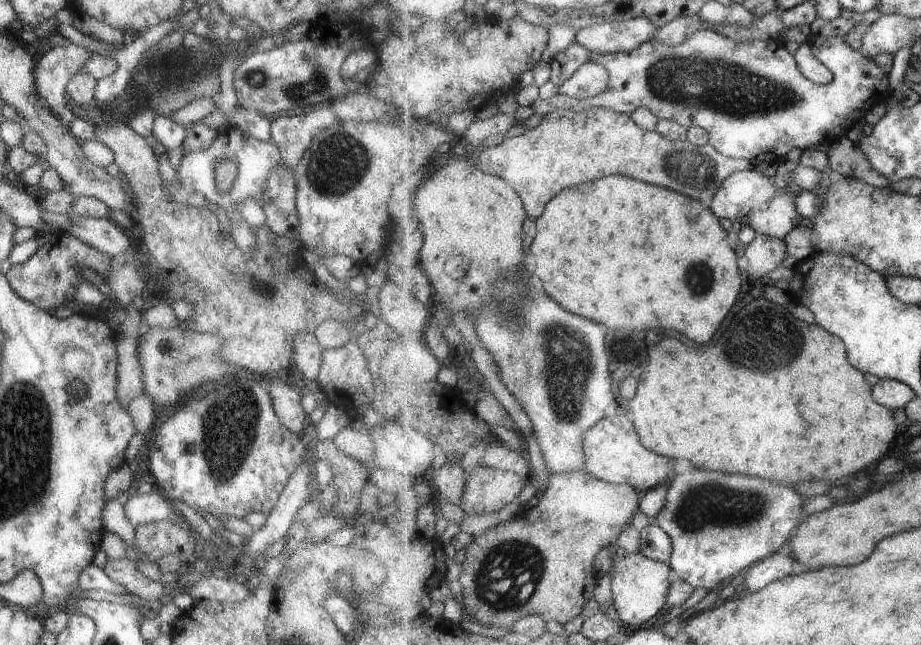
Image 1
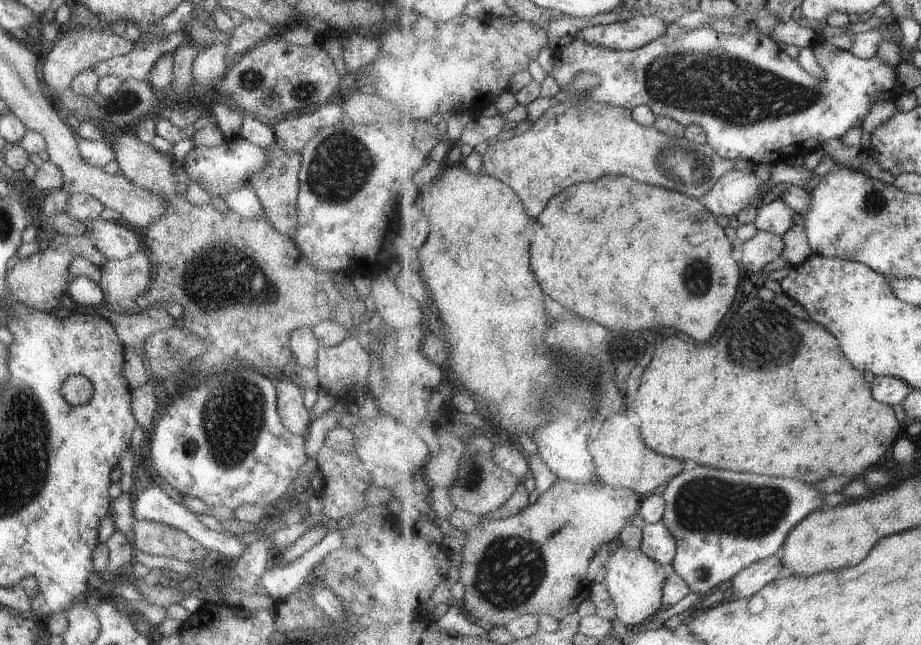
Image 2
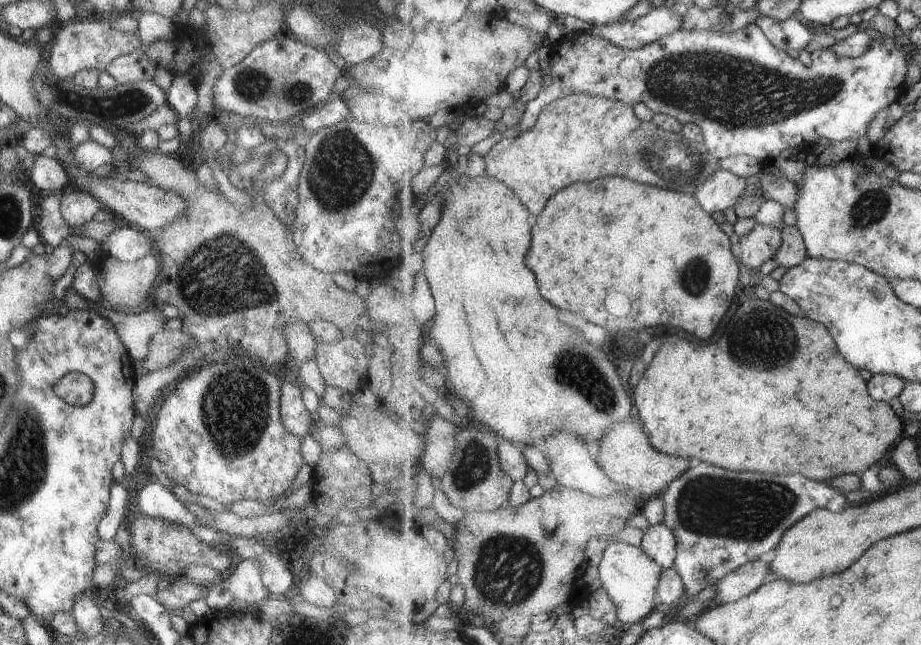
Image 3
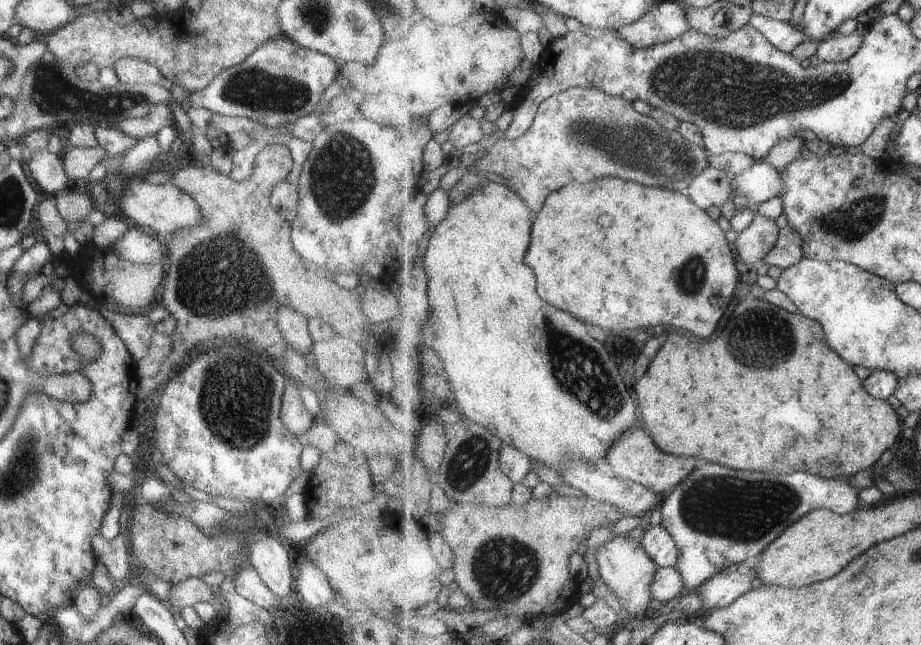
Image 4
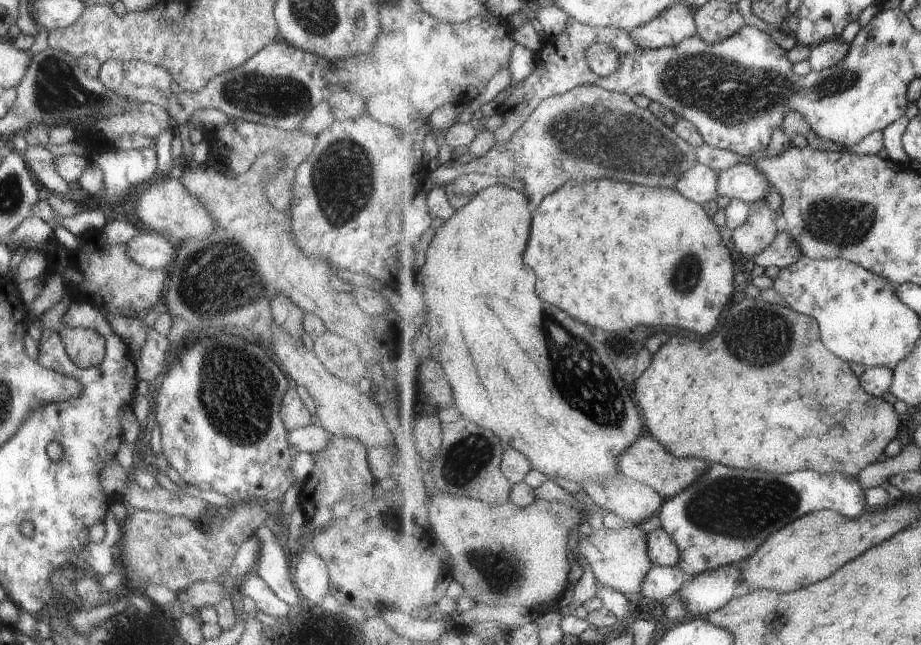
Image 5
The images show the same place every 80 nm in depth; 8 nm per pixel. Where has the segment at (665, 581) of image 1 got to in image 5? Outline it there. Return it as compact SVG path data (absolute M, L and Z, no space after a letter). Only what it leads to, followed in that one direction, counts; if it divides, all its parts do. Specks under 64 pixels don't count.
M626 525L618 530L602 528L594 530L585 536L581 542L575 545L574 554L593 570L597 581L605 586L622 593L628 601L634 604L641 600L641 584L647 576L647 572L654 564L648 556L649 536L639 525Z

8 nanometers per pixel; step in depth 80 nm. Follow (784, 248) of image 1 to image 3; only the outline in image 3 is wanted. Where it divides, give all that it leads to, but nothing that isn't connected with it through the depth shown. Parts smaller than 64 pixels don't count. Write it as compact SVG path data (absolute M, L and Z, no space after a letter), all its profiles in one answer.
M758 225L751 234L740 238L740 262L759 271L759 268L776 258L782 248L782 232L769 225Z

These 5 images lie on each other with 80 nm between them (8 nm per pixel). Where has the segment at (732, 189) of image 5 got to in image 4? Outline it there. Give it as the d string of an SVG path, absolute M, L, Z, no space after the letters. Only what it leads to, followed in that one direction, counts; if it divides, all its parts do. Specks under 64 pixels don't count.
M757 161L754 166L732 175L735 178L735 196L745 196L752 204L760 205L783 195L781 174L771 164Z

